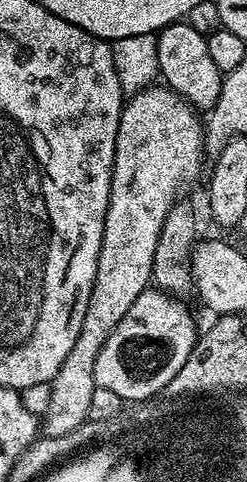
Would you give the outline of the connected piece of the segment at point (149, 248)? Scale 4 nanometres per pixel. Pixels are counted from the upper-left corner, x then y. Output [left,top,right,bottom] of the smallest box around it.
[44,86,204,435]

